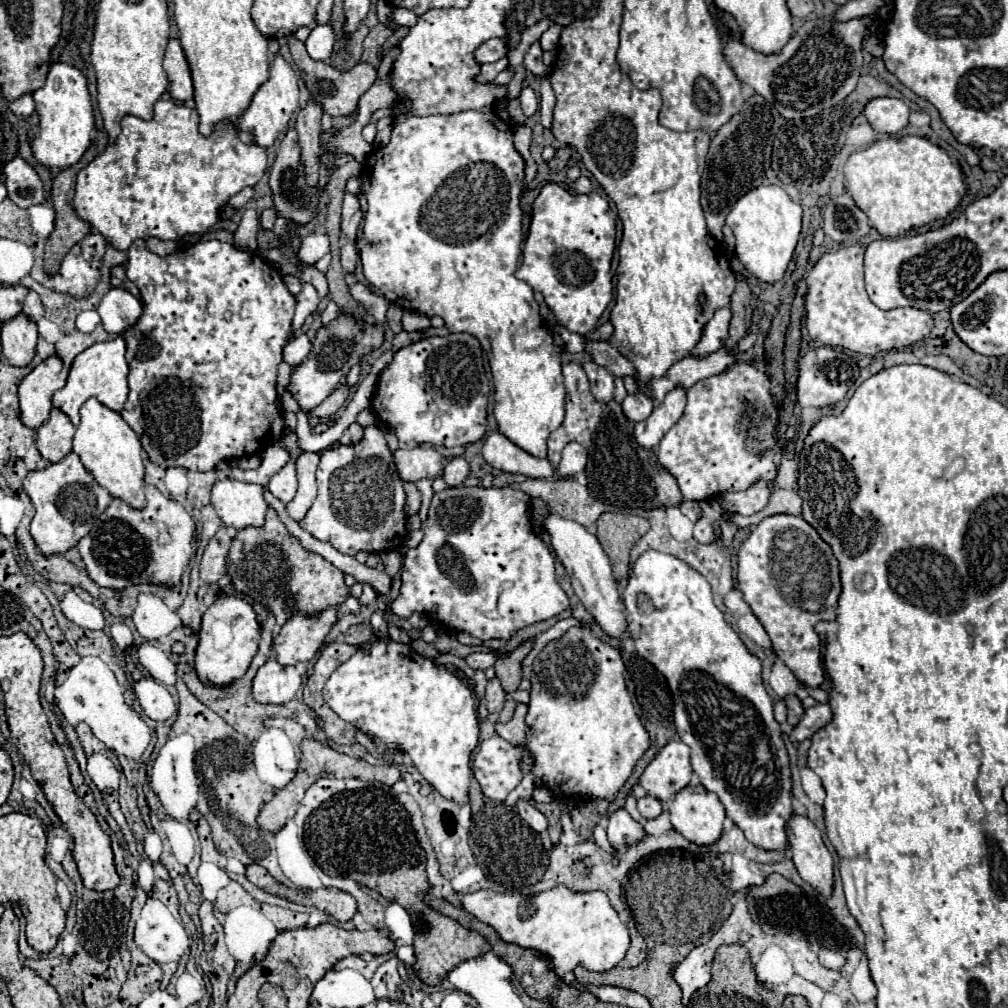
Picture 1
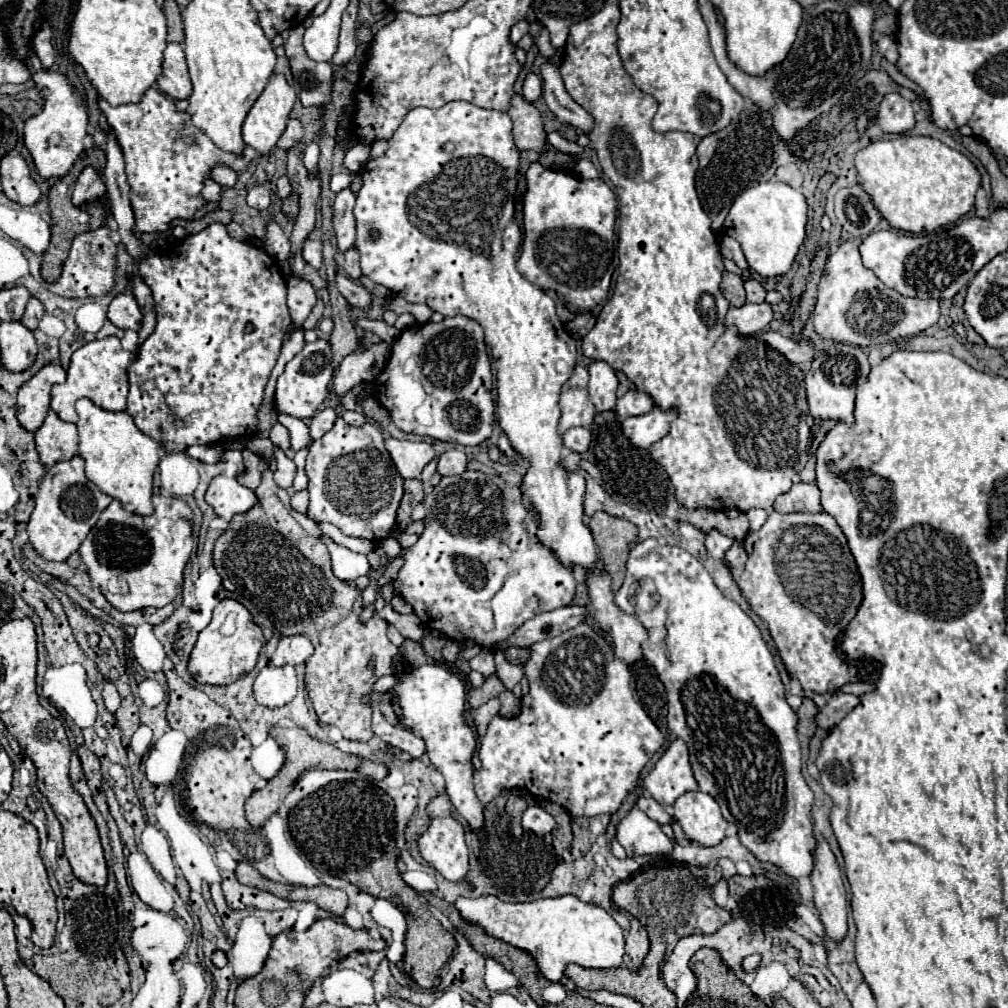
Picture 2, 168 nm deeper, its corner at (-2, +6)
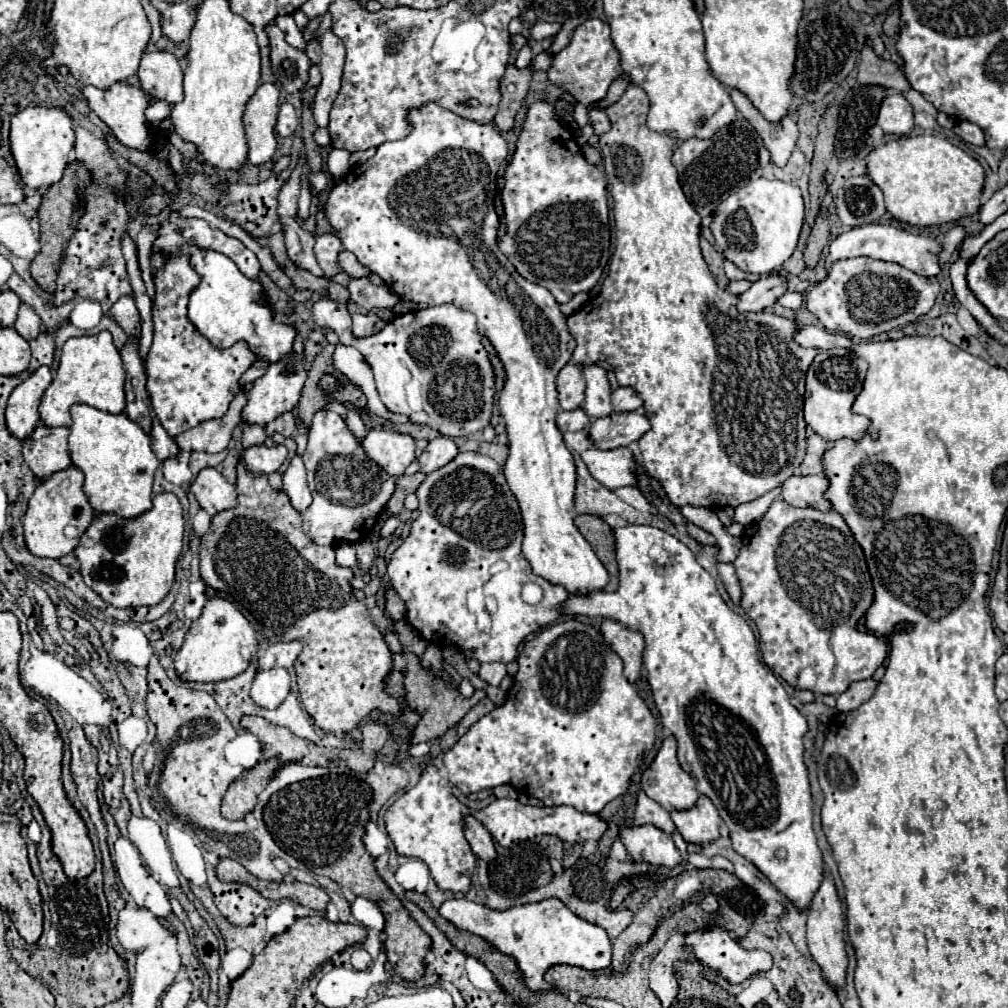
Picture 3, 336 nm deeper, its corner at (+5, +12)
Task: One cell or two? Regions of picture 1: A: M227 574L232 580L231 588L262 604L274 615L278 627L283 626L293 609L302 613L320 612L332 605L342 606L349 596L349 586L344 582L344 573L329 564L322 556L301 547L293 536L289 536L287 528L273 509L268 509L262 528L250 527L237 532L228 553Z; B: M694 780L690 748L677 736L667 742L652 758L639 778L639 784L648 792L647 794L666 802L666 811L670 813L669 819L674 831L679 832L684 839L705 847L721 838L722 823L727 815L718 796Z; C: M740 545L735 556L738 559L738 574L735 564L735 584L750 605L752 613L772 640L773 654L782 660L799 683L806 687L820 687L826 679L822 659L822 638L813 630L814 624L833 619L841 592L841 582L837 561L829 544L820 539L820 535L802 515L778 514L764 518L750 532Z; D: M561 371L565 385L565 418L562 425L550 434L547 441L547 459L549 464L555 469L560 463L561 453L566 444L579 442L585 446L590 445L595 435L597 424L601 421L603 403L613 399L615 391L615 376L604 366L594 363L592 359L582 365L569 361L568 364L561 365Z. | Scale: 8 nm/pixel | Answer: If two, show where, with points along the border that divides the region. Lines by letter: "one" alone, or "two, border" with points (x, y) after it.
A: one
B: two, border (694, 781), (682, 787), (666, 802)
C: one
D: two, border (582, 365), (589, 383), (590, 392), (602, 403)

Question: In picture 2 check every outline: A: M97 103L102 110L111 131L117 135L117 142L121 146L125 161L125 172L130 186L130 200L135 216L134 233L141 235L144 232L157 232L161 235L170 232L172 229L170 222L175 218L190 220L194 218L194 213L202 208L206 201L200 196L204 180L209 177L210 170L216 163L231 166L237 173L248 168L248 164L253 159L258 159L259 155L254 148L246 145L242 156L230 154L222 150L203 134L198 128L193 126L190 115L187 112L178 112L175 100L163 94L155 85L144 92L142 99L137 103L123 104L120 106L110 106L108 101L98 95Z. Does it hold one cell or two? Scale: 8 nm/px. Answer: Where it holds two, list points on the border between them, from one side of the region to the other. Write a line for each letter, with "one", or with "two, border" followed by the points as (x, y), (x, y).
A: one

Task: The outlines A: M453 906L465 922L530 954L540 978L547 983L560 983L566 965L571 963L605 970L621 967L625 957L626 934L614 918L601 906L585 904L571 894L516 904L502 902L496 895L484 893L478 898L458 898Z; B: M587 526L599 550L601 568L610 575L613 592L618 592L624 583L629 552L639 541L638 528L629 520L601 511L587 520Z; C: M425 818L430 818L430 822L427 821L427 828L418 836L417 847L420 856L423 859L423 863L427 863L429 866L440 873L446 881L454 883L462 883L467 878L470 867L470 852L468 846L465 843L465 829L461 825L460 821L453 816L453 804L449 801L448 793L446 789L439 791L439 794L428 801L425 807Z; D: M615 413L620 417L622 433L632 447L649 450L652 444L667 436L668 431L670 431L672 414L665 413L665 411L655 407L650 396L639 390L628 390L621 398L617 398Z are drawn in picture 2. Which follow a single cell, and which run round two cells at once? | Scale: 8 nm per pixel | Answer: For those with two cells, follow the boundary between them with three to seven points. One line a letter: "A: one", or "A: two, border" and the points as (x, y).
A: one
B: one
C: one
D: two, border (654, 406), (648, 413), (620, 418)

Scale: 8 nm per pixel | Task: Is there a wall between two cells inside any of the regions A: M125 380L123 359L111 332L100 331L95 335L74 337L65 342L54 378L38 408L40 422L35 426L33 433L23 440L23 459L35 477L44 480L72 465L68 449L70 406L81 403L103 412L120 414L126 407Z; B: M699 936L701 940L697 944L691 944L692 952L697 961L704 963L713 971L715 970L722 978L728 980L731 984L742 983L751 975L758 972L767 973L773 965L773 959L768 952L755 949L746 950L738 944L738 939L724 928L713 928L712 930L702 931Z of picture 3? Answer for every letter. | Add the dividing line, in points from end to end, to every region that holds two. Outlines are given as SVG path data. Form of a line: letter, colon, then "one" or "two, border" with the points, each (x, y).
A: two, border (40, 421), (46, 425), (66, 425), (69, 427)
B: one

